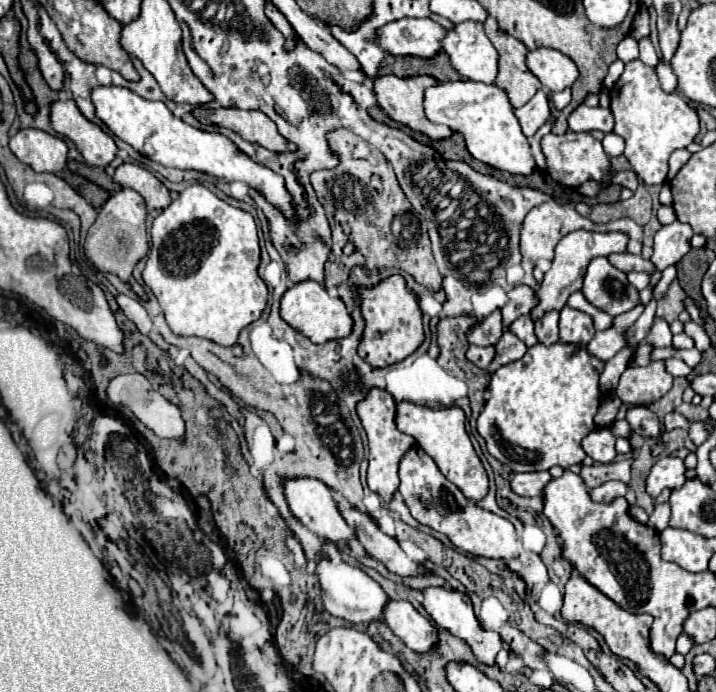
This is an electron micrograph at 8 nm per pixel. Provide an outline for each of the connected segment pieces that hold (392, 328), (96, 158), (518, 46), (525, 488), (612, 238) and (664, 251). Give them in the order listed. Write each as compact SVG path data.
M392 275L390 279L378 283L376 287L360 289L358 293L360 293L362 317L366 321L364 337L358 347L358 355L364 361L382 369L406 359L424 343L424 323L418 301L400 275Z
M66 99L52 103L50 121L56 133L74 141L88 165L106 167L116 157L118 147L114 139L108 133L104 133L96 123L88 121L80 113L76 101Z
M488 17L484 21L484 29L488 39L500 53L500 73L496 85L508 93L510 103L514 107L526 105L534 97L534 93L542 89L538 77L534 77L526 67L526 53L528 53L526 45L514 39L512 35L504 33L494 17Z
M534 471L534 473L516 473L512 479L514 493L522 497L542 497L542 489L552 481L550 471Z
M578 229L578 231L572 231L568 233L566 237L560 239L560 243L556 245L556 257L552 261L552 267L550 271L544 275L544 281L542 285L536 289L538 297L540 297L540 303L532 309L532 319L538 319L542 317L546 311L552 311L552 309L562 309L568 301L568 297L574 293L574 291L580 291L582 289L582 277L586 273L586 265L594 259L594 257L608 257L612 253L624 253L626 251L626 245L628 245L628 235L622 233L622 231L608 231L608 233L598 233L598 231L584 231L584 229Z
M674 221L670 225L664 225L654 235L654 255L652 263L658 271L664 271L670 265L676 265L688 251L690 251L690 239L692 229L686 223Z

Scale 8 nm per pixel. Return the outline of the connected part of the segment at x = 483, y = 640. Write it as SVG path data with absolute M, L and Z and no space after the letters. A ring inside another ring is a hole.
M428 587L422 595L424 595L424 609L436 621L438 627L448 629L454 637L466 641L480 663L494 665L494 659L496 659L498 651L502 649L502 637L496 631L486 631L480 627L468 595L458 593L458 591L446 591L444 587Z

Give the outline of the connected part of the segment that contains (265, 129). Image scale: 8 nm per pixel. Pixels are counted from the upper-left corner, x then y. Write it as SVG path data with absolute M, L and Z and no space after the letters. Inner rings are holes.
M232 107L232 109L208 109L206 113L208 113L208 121L212 125L232 129L234 133L238 133L242 139L246 139L250 143L262 145L276 153L296 151L296 145L286 141L278 133L274 121L260 111L240 111L240 109Z

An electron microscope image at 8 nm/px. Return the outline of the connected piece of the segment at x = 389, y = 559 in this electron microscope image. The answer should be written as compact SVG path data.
M338 501L338 509L346 523L356 529L360 543L370 553L370 557L384 563L384 567L400 577L416 577L420 575L420 565L406 557L400 549L398 541L380 531L380 527L364 513L354 509L348 501Z

